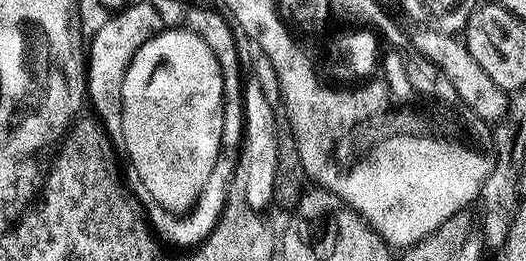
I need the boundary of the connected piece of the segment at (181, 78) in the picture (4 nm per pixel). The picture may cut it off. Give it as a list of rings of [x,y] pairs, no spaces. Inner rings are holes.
[[[184,27],[158,30],[157,34],[141,46],[139,53],[135,53],[123,77],[120,142],[125,143],[128,166],[139,173],[139,181],[147,185],[147,193],[151,193],[151,197],[163,209],[176,213],[192,210],[221,153],[222,129],[222,77],[214,54],[207,49],[206,42],[201,37]]]

